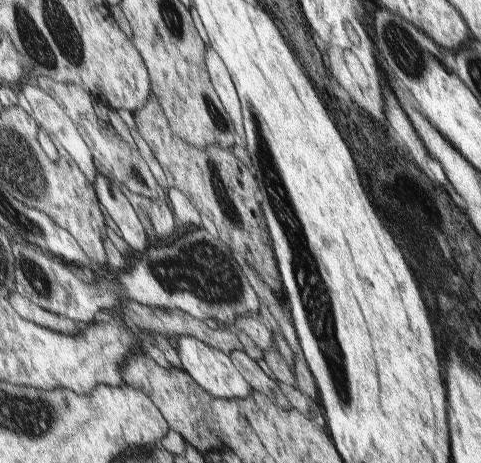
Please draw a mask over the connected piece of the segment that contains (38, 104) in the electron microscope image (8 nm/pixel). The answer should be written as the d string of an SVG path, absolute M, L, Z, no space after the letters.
M22 85L23 94L33 108L34 116L59 145L68 149L90 181L95 181L94 155L84 141L76 122L68 112L39 85Z

